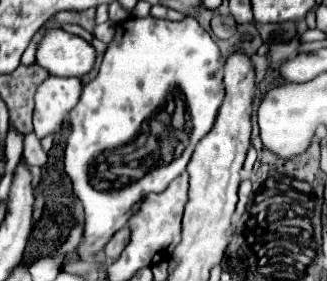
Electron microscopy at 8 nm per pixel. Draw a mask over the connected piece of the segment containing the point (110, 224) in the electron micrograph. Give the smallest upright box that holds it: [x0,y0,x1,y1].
[65,17,225,261]

